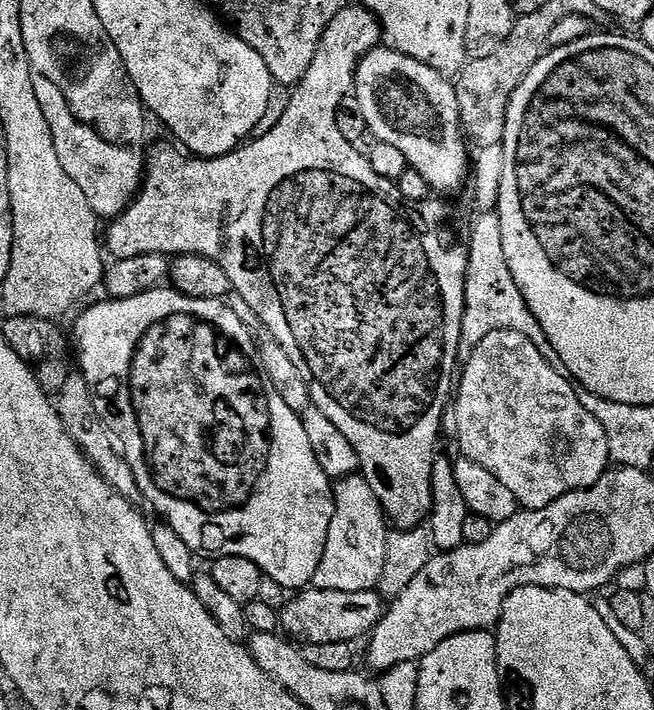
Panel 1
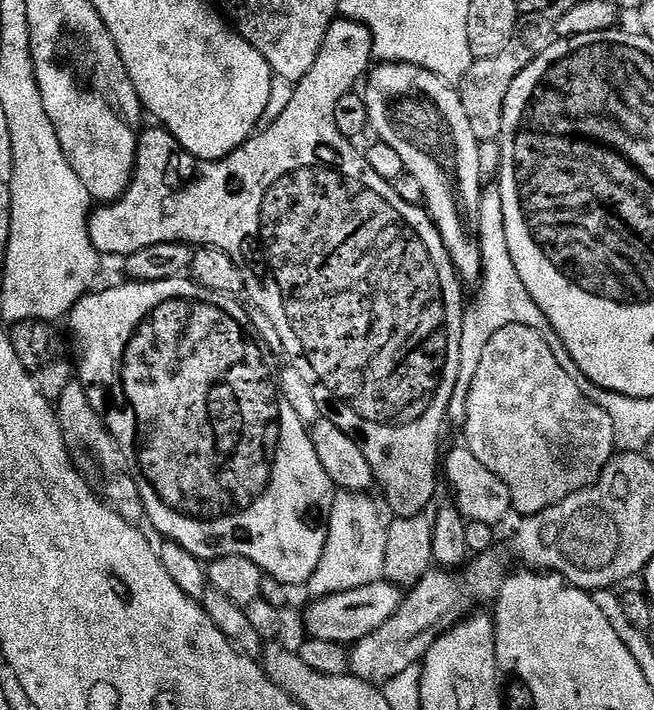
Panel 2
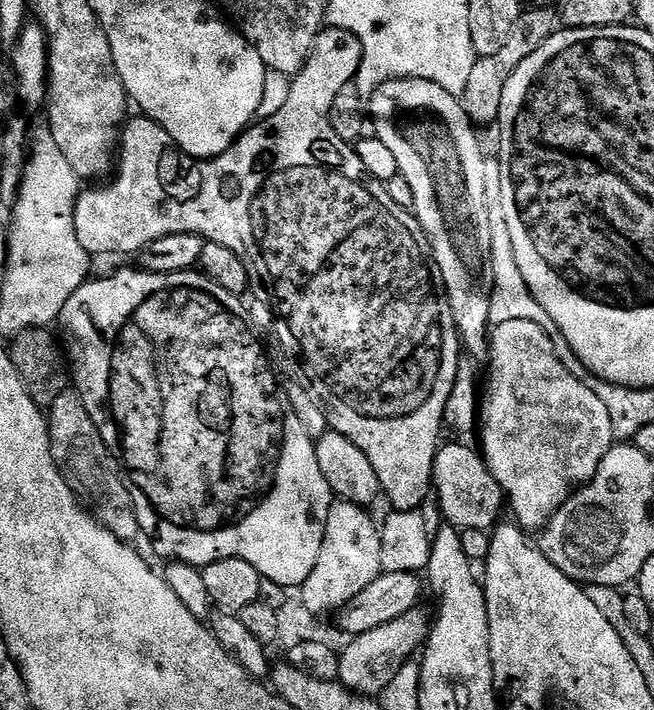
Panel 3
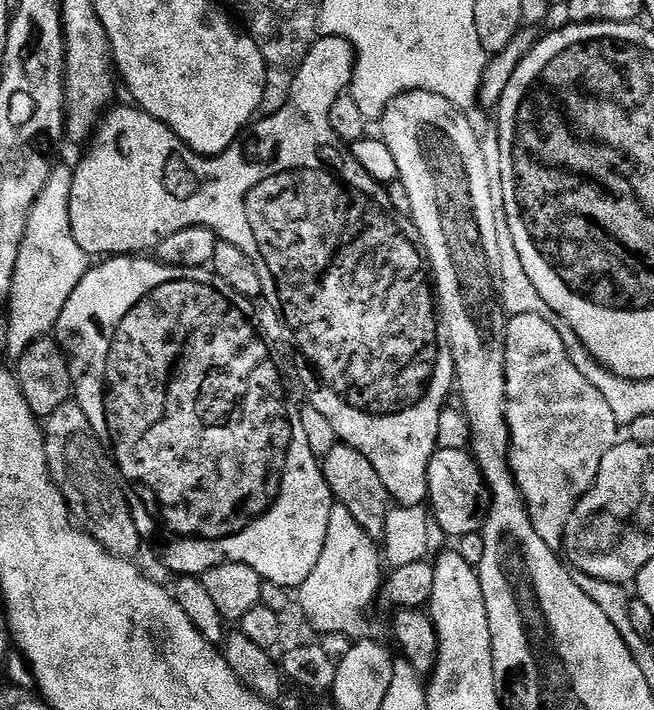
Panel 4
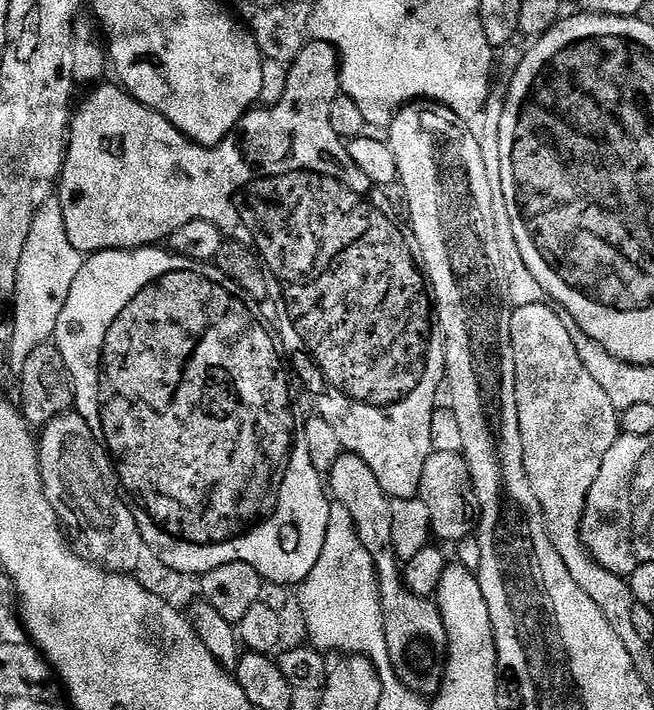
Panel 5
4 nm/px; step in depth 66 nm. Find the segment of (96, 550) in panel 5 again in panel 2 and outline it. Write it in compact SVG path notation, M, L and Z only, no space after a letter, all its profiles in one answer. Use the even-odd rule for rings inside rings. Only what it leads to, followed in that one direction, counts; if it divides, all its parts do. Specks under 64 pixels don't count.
M78 382L68 384L66 390L62 390L59 400L55 401L54 407L68 452L72 455L72 463L92 485L96 495L126 522L143 525L146 520L144 503L138 494L136 477L125 467L126 457L120 451L120 445L109 434L104 419L96 413L94 406L90 406L90 398L86 398L84 387Z

